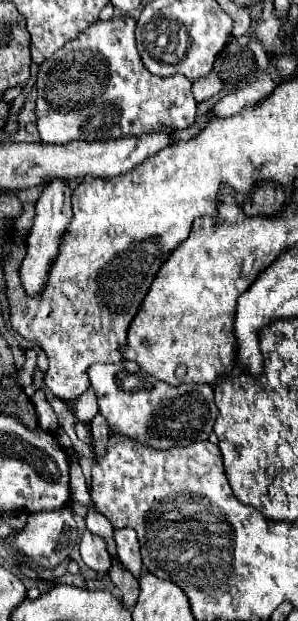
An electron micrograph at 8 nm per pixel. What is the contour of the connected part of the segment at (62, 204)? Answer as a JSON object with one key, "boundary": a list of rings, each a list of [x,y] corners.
{"boundary":[[[56,178],[51,180],[41,198],[37,200],[37,216],[33,222],[33,228],[29,232],[29,240],[27,240],[27,254],[19,266],[19,278],[21,278],[21,286],[27,292],[27,296],[39,296],[43,294],[45,286],[47,286],[47,278],[49,278],[49,270],[55,264],[63,234],[67,234],[67,226],[73,218],[72,212],[72,190],[69,188],[67,180]]]}

